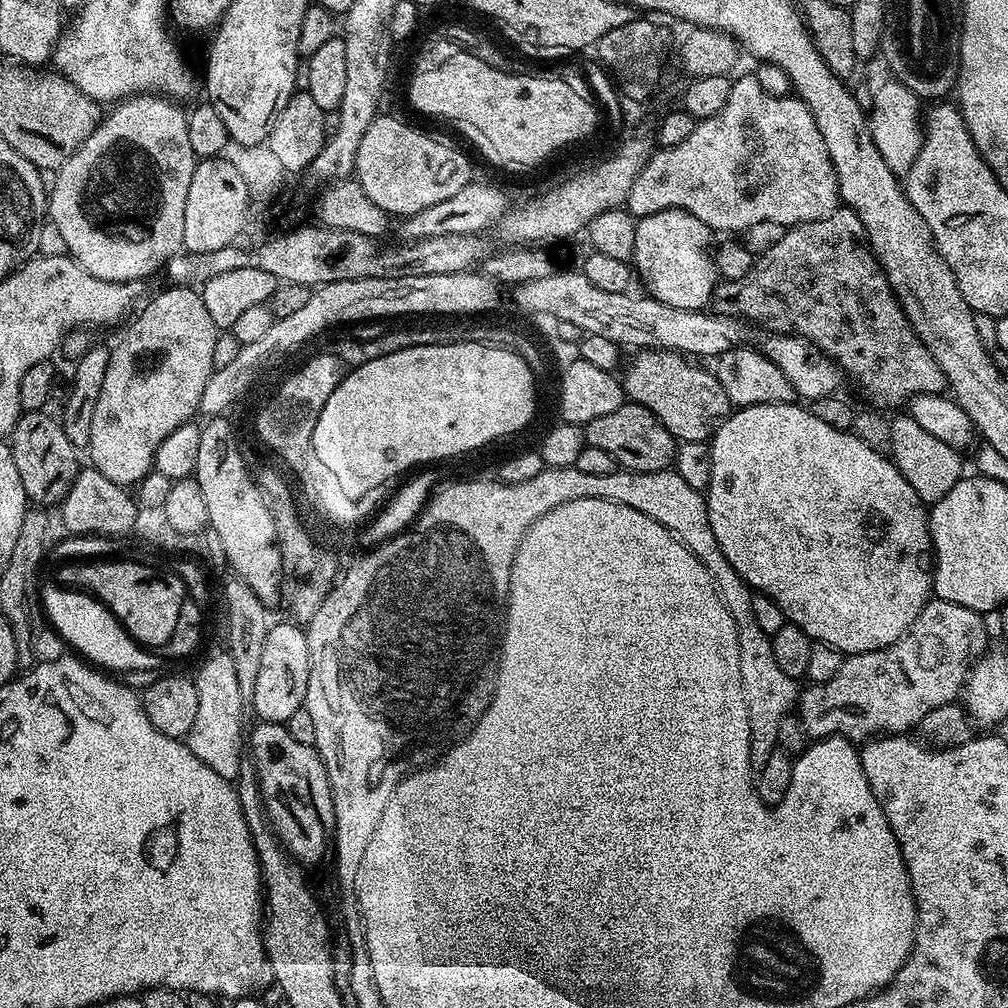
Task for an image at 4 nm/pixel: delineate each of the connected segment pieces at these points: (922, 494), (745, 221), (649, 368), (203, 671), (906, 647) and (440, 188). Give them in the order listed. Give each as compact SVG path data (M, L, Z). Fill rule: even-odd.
M910 414L893 415L891 422L890 459L902 474L902 478L906 478L910 486L914 486L914 494L918 494L918 498L926 506L946 498L946 494L950 494L950 490L962 478L961 453L955 448L946 446L946 442L934 438L934 434L929 434L924 427L918 426L918 422L914 422Z
M748 74L748 76L740 77L737 75L732 82L730 98L726 98L726 106L722 106L722 110L718 110L718 114L699 121L694 134L690 134L690 138L686 138L686 142L678 142L678 146L653 151L646 162L646 166L638 174L638 178L634 178L634 186L630 186L626 207L637 218L658 214L667 208L681 208L683 212L694 214L694 218L701 220L703 224L712 229L713 233L744 234L747 233L750 226L758 226L758 222L766 222L767 220L785 226L795 226L811 220L826 218L838 207L838 185L836 183L836 171L830 162L830 154L826 150L826 142L822 138L808 107L792 94L782 98L774 98L770 94L766 94L766 90L762 90L762 86L758 86L755 75Z
M644 350L622 376L625 397L633 404L646 406L663 422L677 441L711 441L721 424L732 415L734 405L722 390L715 371L699 368L681 353L671 350ZM692 363L692 364L687 364Z
M220 650L213 656L208 656L204 660L204 665L197 672L194 672L196 689L198 690L198 714L194 718L194 726L190 726L186 743L188 749L196 755L214 774L222 774L222 778L235 781L240 774L242 757L240 757L240 747L246 744L246 728L244 732L244 708L246 712L246 702L242 698L242 690L238 690L238 674L234 670L234 658L226 650Z
M935 598L929 599L922 610L922 614L913 622L911 632L907 632L903 638L896 640L890 646L879 648L873 652L859 652L853 656L845 655L842 662L842 670L838 670L838 674L834 674L834 678L830 678L830 682L812 684L808 686L805 692L803 689L799 693L798 715L800 721L804 723L804 731L812 738L823 738L839 734L853 742L867 742L877 734L904 734L909 731L907 728L915 729L922 722L922 718L926 718L926 714L930 714L930 710L938 710L938 706L946 706L953 703L957 699L956 695L959 692L961 695L968 678L970 665L973 663L974 658L979 657L985 651L983 648L988 644L988 628L984 625L984 620L985 617L981 613L970 610L966 606L958 606L954 602L946 602Z
M377 115L370 122L366 134L362 134L362 142L358 145L356 155L355 179L359 180L362 190L366 190L366 198L374 202L374 206L382 206L382 210L388 212L389 217L407 218L418 214L418 210L426 210L426 206L434 206L458 194L462 186L473 183L472 164L451 144L448 140L439 140L396 116Z

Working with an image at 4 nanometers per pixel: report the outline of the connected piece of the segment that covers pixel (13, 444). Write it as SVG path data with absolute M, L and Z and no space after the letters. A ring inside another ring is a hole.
M47 411L24 412L10 435L10 447L14 466L18 466L18 478L22 478L22 490L36 506L59 505L76 480L78 449L66 438L64 425L59 419L47 416Z

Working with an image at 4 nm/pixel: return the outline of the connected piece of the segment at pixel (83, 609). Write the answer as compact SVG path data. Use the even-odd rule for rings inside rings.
M53 584L41 587L40 601L43 613L46 618L48 616L57 632L89 663L116 672L152 672L158 669L162 662L164 663L159 653L151 652L137 644L120 626L112 612L94 596Z

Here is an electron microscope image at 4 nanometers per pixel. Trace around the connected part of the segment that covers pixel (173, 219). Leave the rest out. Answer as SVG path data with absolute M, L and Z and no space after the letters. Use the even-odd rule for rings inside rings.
M142 94L137 98L129 98L117 103L112 113L105 115L101 119L100 125L82 142L82 146L72 157L67 160L61 168L55 169L56 181L51 181L48 192L48 216L54 226L58 226L58 231L62 233L62 238L68 247L68 255L75 260L86 274L94 274L94 278L109 280L115 284L132 284L136 280L144 280L147 276L152 276L176 251L184 248L182 238L182 222L186 218L186 193L190 191L190 178L194 178L198 158L194 150L190 150L190 134L188 133L188 117L185 109L175 108L177 106L171 99L159 98L154 94Z

